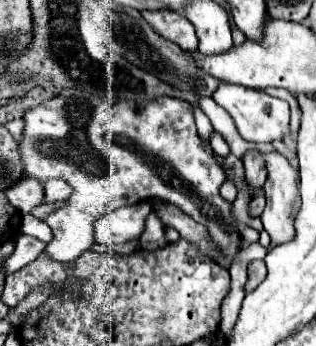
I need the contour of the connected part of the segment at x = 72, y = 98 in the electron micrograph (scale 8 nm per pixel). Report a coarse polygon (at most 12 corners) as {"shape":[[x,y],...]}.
{"shape":[[90,91],[26,109],[24,173],[72,195],[44,219],[78,259],[150,197],[240,235],[190,103]]}

